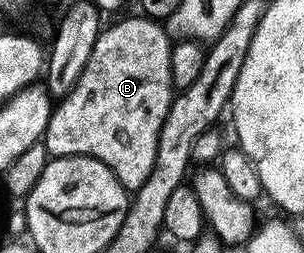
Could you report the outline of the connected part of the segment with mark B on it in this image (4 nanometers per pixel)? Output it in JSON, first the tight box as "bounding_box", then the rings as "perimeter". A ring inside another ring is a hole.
{"bounding_box":[45,17,177,193],"perimeter":[[[150,17],[138,18],[123,19],[108,31],[107,28],[100,30],[77,85],[52,112],[45,136],[48,156],[88,155],[107,166],[131,193],[145,185],[153,173],[161,131],[177,94],[175,74],[171,68],[172,36],[168,35],[162,22]]]}

